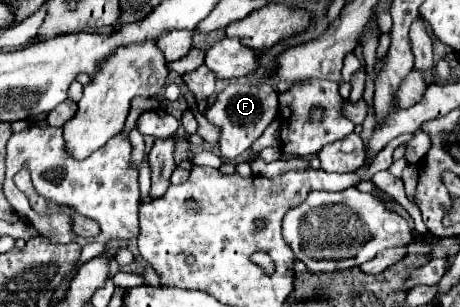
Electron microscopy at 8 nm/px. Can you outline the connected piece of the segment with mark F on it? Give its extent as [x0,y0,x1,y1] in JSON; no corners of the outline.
[203,82,279,160]

